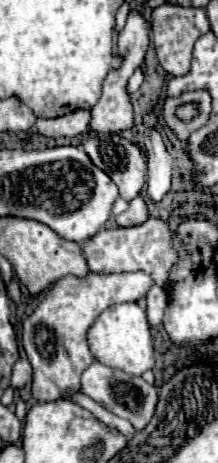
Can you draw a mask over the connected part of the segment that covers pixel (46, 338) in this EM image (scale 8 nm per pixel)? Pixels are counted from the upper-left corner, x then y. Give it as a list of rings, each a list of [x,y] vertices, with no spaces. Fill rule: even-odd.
[[[90,272],[84,278],[64,276],[60,278],[36,306],[36,310],[24,320],[22,346],[34,368],[32,396],[40,402],[64,398],[68,390],[80,390],[80,374],[92,364],[94,356],[86,342],[86,330],[96,316],[112,304],[136,302],[146,296],[152,286],[152,278],[146,272],[122,272],[122,274],[96,274]]]

